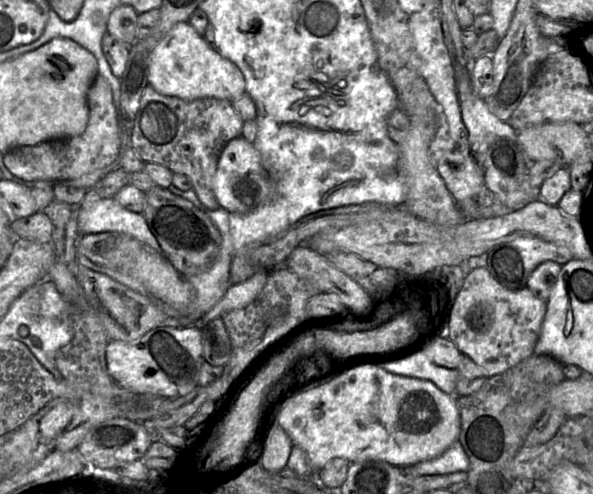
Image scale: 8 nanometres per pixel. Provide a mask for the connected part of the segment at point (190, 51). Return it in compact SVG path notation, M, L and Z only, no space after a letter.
M189 22L175 24L154 47L147 79L157 93L189 101L201 98L233 101L246 93L245 79L239 68L210 47Z

